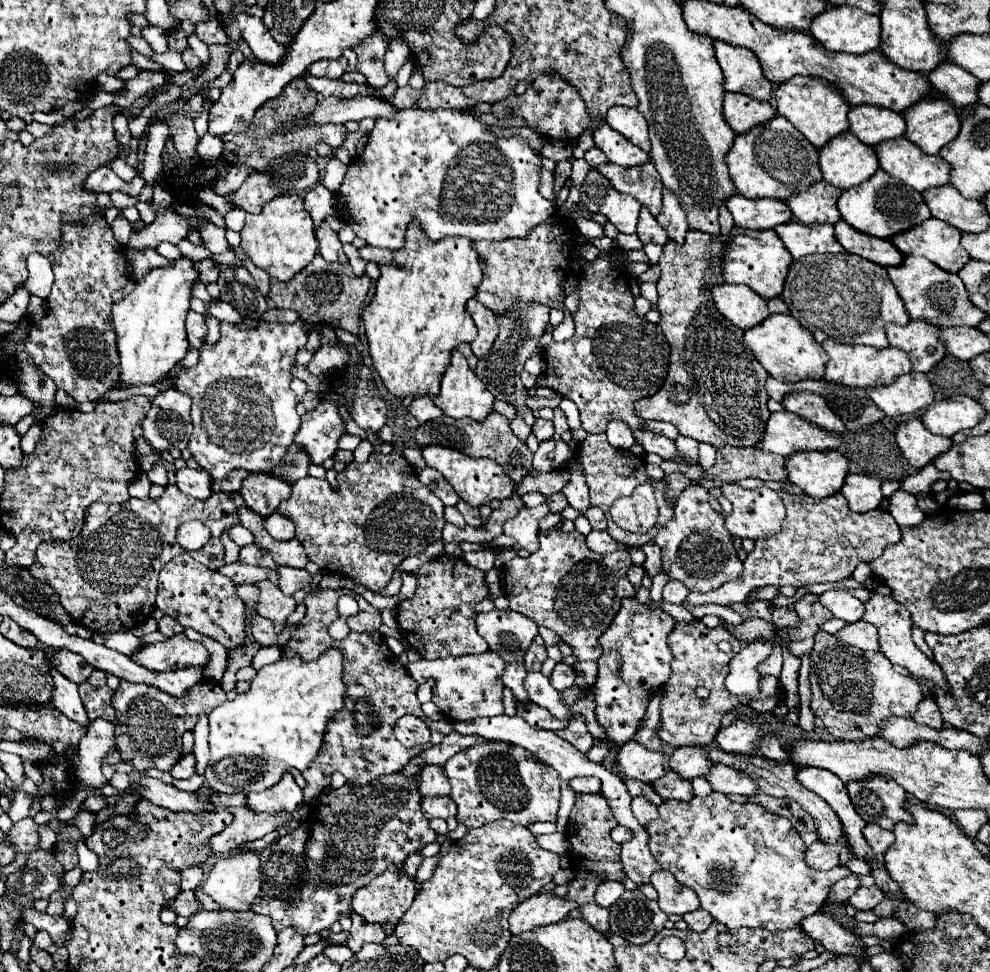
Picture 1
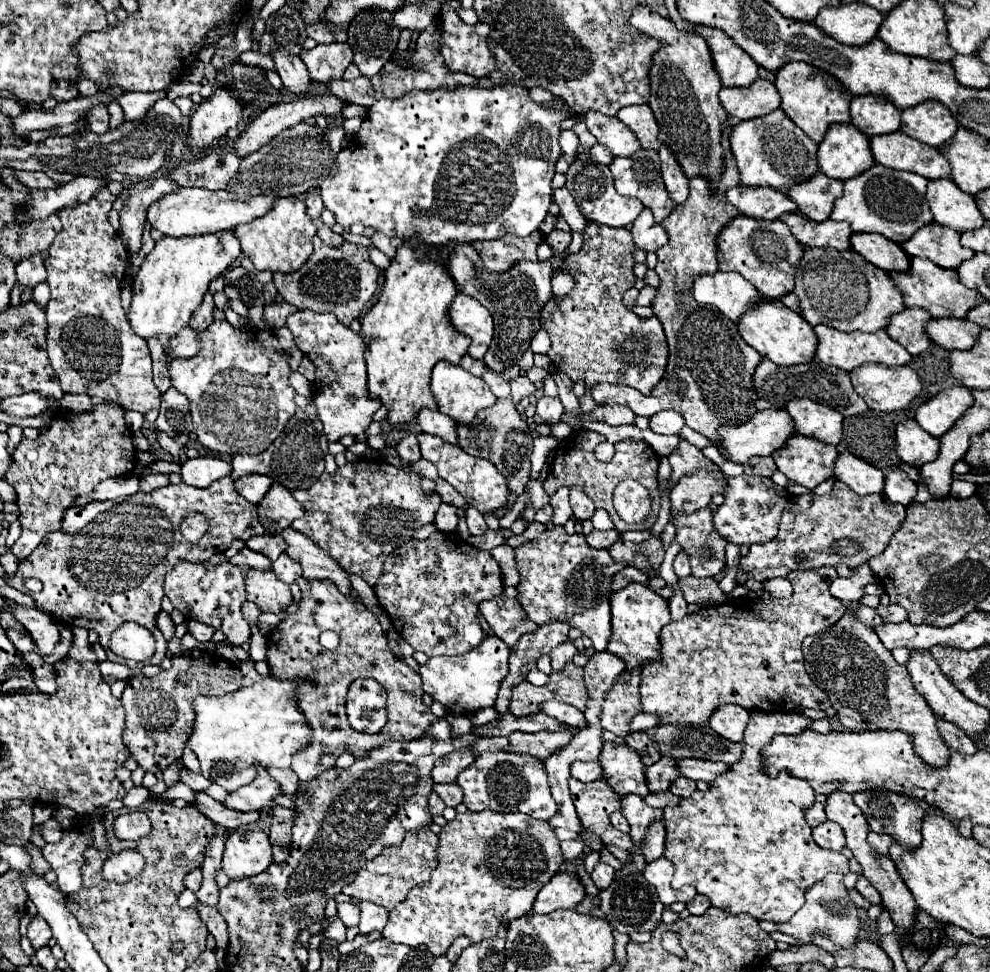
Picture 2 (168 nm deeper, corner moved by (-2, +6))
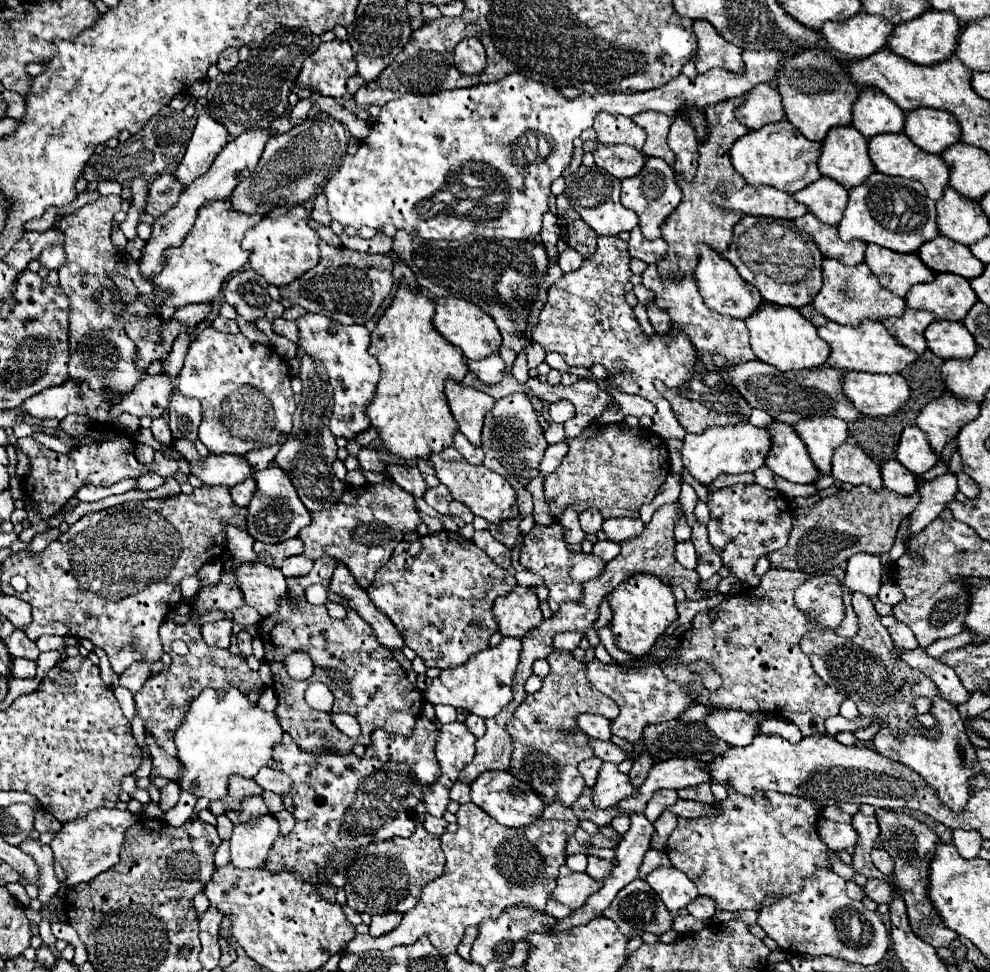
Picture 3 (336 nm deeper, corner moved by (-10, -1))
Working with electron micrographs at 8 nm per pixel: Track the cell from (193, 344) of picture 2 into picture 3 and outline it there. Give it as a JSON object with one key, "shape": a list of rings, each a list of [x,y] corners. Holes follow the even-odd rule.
{"shape":[[[165,374],[145,378],[125,398],[121,398],[119,404],[113,404],[109,418],[115,418],[123,412],[129,412],[139,418],[141,416],[159,418],[165,412],[173,390],[175,390],[175,384]]]}

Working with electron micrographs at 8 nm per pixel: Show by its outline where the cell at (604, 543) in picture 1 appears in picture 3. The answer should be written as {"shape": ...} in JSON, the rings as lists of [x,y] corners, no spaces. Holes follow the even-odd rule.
{"shape":[[[599,540],[597,544],[593,544],[591,552],[595,556],[599,556],[603,562],[609,562],[619,554],[619,544],[613,542],[613,540]]]}

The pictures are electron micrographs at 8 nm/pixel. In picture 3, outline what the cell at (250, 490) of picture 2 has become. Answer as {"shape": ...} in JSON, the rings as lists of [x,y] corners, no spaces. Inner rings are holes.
{"shape":[[[247,478],[243,480],[243,484],[235,484],[235,488],[231,488],[231,498],[237,506],[247,506],[251,502],[253,492],[255,492],[255,480]]]}

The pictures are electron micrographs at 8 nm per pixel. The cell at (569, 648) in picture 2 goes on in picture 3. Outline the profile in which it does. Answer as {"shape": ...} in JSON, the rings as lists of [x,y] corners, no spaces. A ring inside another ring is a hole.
{"shape":[[[563,630],[563,632],[555,634],[553,644],[555,644],[555,648],[563,648],[563,650],[571,652],[571,650],[575,650],[579,646],[583,634],[585,632],[581,632],[581,630]]]}

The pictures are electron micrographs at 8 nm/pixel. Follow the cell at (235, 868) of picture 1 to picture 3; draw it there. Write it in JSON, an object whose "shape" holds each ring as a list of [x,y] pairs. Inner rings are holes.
{"shape":[[[273,814],[235,824],[231,836],[231,860],[239,868],[261,868],[279,836],[279,824]]]}

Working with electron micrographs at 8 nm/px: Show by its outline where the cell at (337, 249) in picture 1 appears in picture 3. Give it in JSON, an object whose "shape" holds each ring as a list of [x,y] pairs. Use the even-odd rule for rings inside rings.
{"shape":[[[311,220],[311,228],[315,228],[317,230],[317,234],[321,236],[321,240],[325,240],[327,244],[331,244],[331,246],[337,246],[337,244],[341,244],[341,240],[339,240],[339,236],[329,228],[329,226],[323,226],[323,224],[319,224],[319,222],[313,222]]]}

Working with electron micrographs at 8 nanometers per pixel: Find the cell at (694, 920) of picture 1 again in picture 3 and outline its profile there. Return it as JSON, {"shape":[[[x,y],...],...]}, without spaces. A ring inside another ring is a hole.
{"shape":[[[699,896],[697,900],[693,900],[691,904],[687,904],[687,910],[693,918],[701,920],[701,922],[707,922],[715,916],[715,904],[709,896]]]}

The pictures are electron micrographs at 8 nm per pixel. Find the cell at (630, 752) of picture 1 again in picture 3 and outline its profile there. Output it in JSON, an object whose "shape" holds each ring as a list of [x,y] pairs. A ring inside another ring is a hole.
{"shape":[[[605,762],[599,770],[597,784],[593,786],[593,806],[611,808],[623,800],[623,796],[631,796],[631,792],[635,792],[635,788],[627,780],[627,774],[619,772],[615,764]]]}

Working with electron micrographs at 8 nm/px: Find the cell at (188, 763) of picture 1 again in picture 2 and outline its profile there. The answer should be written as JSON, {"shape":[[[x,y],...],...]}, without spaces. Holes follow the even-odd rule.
{"shape":[[[177,759],[177,761],[173,761],[167,769],[165,769],[165,783],[167,783],[167,787],[171,787],[171,785],[175,785],[177,781],[179,781],[179,773],[185,769],[185,765],[183,765],[183,761],[181,759]]]}

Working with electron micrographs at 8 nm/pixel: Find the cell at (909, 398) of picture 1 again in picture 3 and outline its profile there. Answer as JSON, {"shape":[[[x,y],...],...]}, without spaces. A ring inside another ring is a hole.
{"shape":[[[845,372],[843,392],[853,406],[867,416],[893,414],[911,396],[911,390],[901,374]]]}

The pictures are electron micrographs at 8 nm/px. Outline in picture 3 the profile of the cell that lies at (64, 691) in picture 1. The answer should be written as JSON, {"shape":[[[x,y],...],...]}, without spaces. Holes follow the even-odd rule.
{"shape":[[[13,658],[13,676],[33,678],[35,676],[35,662],[29,662],[25,658]]]}

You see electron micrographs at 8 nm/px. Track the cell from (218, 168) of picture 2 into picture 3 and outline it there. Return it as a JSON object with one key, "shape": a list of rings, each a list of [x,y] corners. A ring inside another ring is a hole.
{"shape":[[[159,174],[149,186],[145,212],[153,218],[163,216],[175,204],[175,200],[179,200],[179,192],[183,192],[183,184],[179,184],[173,174]]]}

